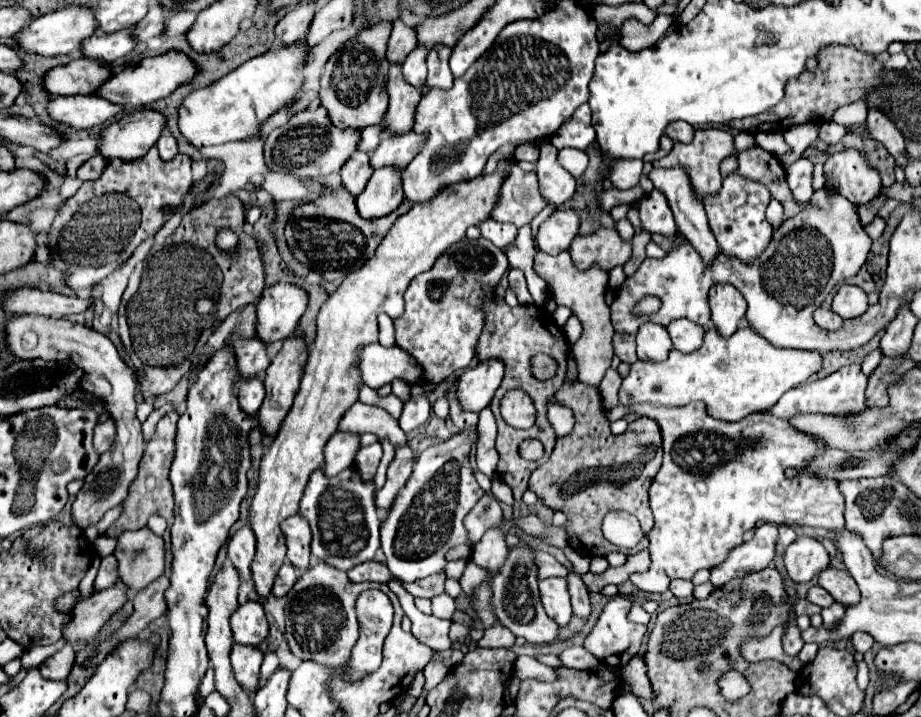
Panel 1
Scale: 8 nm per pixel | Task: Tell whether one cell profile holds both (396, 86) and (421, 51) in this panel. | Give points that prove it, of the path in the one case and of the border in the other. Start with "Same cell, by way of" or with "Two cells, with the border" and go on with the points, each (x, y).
Two cells, with the border (402, 63), (404, 79), (407, 82), (409, 82), (409, 84), (415, 86), (415, 88), (422, 89)

